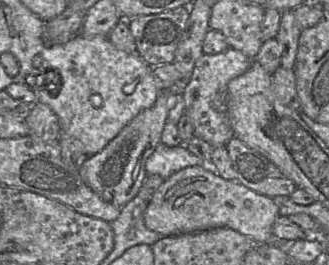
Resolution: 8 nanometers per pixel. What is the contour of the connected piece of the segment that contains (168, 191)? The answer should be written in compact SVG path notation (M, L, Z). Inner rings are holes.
M209 165L189 166L172 174L154 192L144 212L144 223L165 237L193 234L213 228L233 229L258 243L270 243L279 205L238 181L222 178Z

